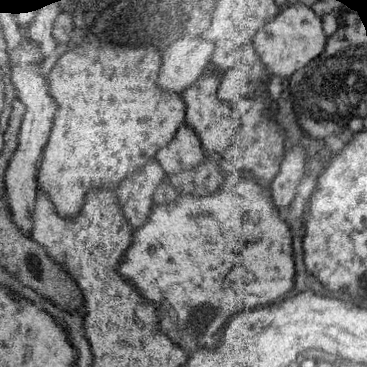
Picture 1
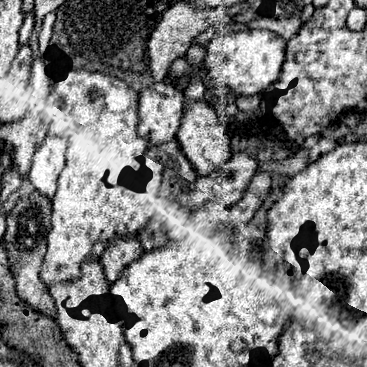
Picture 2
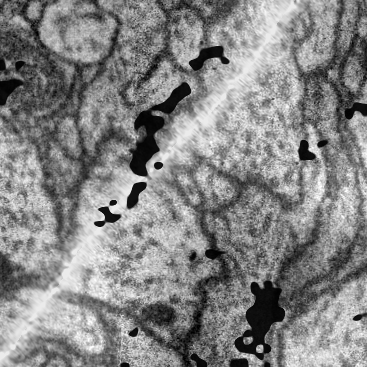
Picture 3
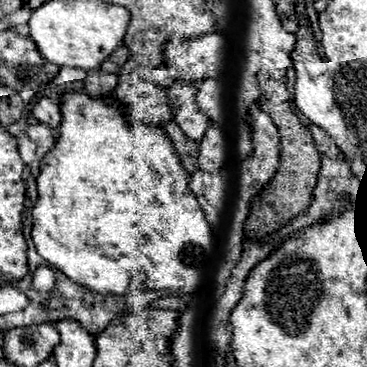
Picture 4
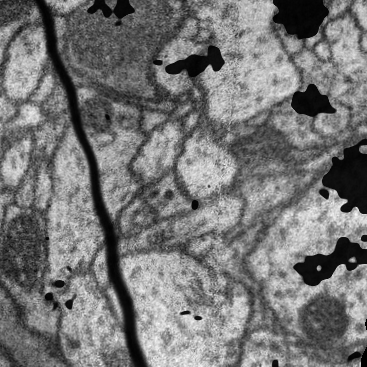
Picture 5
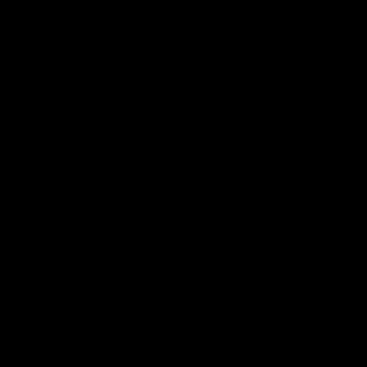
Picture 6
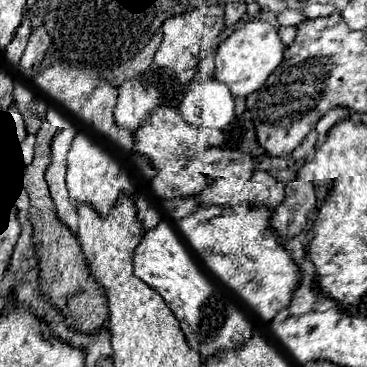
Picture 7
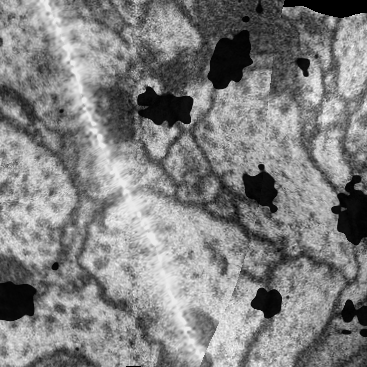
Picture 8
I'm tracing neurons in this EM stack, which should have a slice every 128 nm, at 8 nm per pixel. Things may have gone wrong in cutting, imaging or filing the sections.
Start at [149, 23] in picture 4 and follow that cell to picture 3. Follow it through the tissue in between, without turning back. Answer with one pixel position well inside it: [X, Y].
[142, 27]

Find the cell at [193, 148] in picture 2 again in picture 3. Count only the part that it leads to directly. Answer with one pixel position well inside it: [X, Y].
[165, 87]

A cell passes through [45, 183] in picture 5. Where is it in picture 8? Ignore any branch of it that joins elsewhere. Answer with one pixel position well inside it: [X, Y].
[328, 158]

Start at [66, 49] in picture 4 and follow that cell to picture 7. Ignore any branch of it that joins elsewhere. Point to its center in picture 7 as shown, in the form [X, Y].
[245, 59]

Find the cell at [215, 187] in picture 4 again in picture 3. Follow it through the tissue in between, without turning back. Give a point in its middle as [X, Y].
[254, 238]

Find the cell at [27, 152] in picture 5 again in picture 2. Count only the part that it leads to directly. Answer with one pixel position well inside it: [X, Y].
[26, 136]

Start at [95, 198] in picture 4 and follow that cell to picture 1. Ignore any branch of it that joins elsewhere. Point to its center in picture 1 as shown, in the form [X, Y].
[220, 258]

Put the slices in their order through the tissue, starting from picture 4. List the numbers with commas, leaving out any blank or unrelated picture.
4, 3, 1, 7, 8, 2, 5

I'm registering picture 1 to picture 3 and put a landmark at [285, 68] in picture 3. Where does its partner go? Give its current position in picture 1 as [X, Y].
[68, 68]

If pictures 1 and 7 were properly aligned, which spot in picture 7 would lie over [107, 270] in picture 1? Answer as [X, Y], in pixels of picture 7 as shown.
[130, 258]

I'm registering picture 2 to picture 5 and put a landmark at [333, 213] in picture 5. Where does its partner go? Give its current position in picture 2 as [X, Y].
[328, 199]

